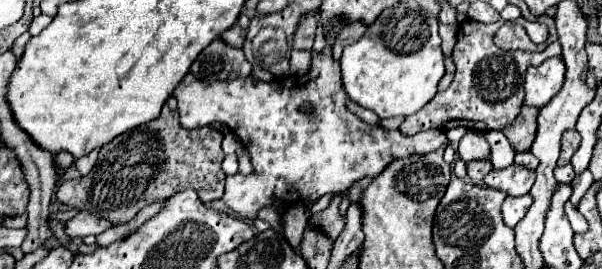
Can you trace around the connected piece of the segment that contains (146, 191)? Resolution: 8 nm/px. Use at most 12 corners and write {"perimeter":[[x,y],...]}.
{"perimeter":[[158,119],[106,143],[60,203],[128,223],[188,187],[224,195],[224,135]]}

